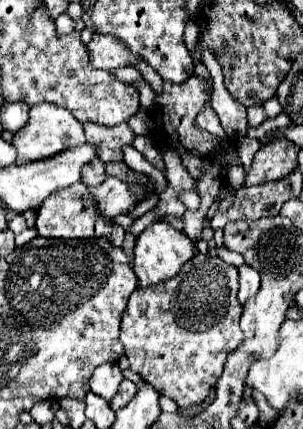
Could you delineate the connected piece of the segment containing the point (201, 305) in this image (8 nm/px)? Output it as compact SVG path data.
M196 253L186 267L166 283L152 287L138 287L126 305L126 315L120 323L120 341L124 343L130 369L138 373L146 383L150 383L160 395L166 395L178 403L180 409L200 405L210 389L216 385L218 375L226 363L226 355L234 351L244 339L238 325L242 315L242 305L238 303L238 271L232 265L226 265L218 257Z

